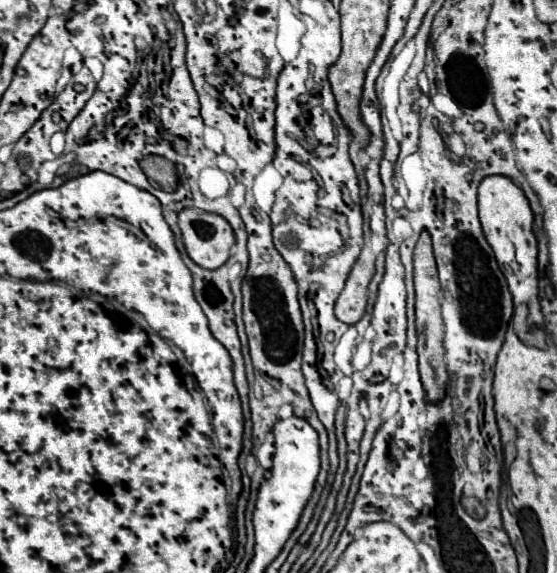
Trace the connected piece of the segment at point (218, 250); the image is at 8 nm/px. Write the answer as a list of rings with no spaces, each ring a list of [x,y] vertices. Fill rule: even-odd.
[[[183,209],[179,213],[179,229],[189,257],[199,267],[219,269],[229,259],[235,235],[231,225],[221,215]]]

